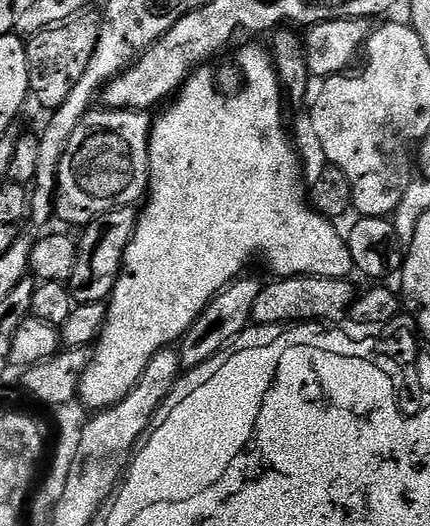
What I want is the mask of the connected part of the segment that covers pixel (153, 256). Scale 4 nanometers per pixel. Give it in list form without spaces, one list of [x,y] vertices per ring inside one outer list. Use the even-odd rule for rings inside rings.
[[[244,46],[236,55],[232,58],[232,66],[212,66],[216,64],[205,64],[203,66],[197,66],[193,70],[192,74],[188,79],[184,81],[184,85],[180,87],[178,93],[167,103],[168,111],[165,112],[161,118],[157,117],[152,124],[152,135],[148,141],[148,192],[146,195],[147,201],[143,203],[142,209],[139,211],[138,217],[136,219],[136,231],[134,236],[130,240],[130,244],[126,248],[124,253],[124,268],[121,270],[118,280],[116,281],[115,288],[112,289],[112,296],[110,301],[107,303],[107,314],[105,316],[104,324],[100,329],[99,337],[96,338],[94,342],[94,349],[91,351],[90,357],[88,359],[88,366],[84,369],[84,375],[80,381],[80,393],[78,395],[79,401],[85,402],[89,406],[89,411],[95,412],[98,410],[105,410],[107,406],[113,406],[118,404],[125,398],[130,391],[134,388],[134,384],[138,384],[138,380],[142,376],[142,372],[146,372],[146,364],[150,364],[150,360],[156,353],[160,350],[169,349],[173,344],[179,343],[180,339],[184,337],[185,332],[190,328],[190,324],[194,324],[194,320],[198,320],[198,316],[207,308],[210,304],[210,300],[217,294],[219,290],[224,289],[224,287],[230,285],[231,282],[235,282],[237,278],[241,277],[245,273],[244,270],[248,266],[248,262],[252,262],[255,258],[265,258],[264,266],[266,269],[272,273],[272,276],[276,278],[294,278],[302,277],[304,274],[309,274],[310,276],[322,277],[334,277],[343,279],[346,275],[349,275],[349,271],[353,271],[352,257],[348,251],[348,243],[346,241],[345,235],[340,234],[335,230],[333,223],[327,218],[323,218],[318,211],[312,209],[308,196],[306,193],[306,178],[304,182],[304,170],[300,167],[300,158],[296,155],[296,150],[292,147],[292,142],[288,139],[288,130],[284,127],[284,102],[286,103],[285,95],[282,93],[282,87],[280,85],[280,75],[276,73],[275,65],[272,61],[271,53],[267,49],[264,50],[260,46]]]

